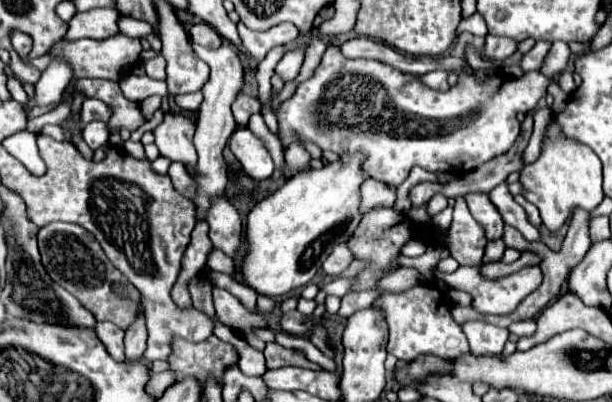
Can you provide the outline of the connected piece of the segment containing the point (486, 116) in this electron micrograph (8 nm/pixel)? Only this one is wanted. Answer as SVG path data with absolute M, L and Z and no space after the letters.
M329 44L315 74L309 80L301 82L291 98L279 104L275 116L279 124L279 138L285 148L293 142L313 142L321 150L331 150L337 156L363 152L365 160L361 164L361 170L365 174L379 182L399 186L409 176L409 170L413 166L421 166L431 172L437 172L437 168L455 168L441 172L465 174L493 160L495 156L505 154L519 134L519 122L515 118L517 112L533 110L537 102L547 94L547 86L549 80L541 72L527 72L521 78L499 74L485 84L479 84L473 74L461 72L457 86L451 86L447 92L439 92L423 86L411 74L403 74L389 64L363 58L343 58L339 50Z

